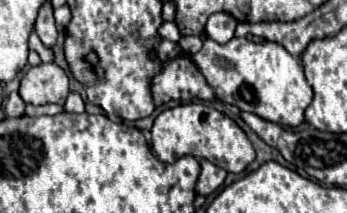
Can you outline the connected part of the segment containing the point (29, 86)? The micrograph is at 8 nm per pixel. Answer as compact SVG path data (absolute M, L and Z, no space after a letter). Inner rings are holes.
M41 63L25 73L19 93L25 103L65 105L69 95L69 77L57 63Z

